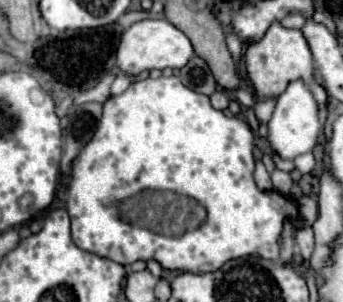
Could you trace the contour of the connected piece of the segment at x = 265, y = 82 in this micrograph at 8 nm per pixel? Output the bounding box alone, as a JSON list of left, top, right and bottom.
[244,22,314,100]

